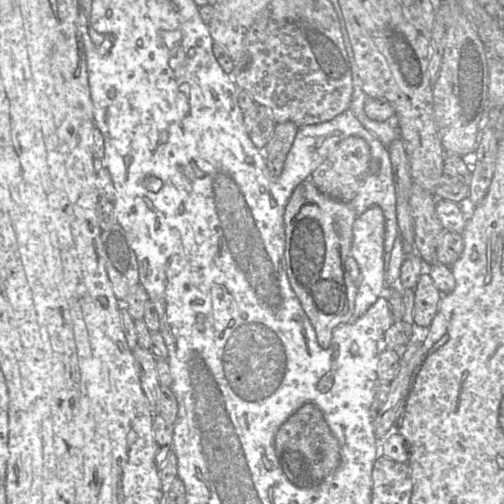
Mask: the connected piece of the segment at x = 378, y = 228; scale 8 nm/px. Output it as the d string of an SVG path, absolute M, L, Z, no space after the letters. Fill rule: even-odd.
M378 206L368 208L357 217L353 224L353 238L350 254L357 262L361 274L361 282L355 298L353 319L365 314L387 289L384 266L384 233L385 217L383 210Z

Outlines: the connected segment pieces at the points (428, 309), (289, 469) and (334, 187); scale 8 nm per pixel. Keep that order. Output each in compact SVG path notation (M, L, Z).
M427 271L419 277L414 294L412 322L420 327L428 327L437 313L443 294Z
M306 403L290 414L276 429L274 448L278 463L288 482L297 489L313 490L339 468L340 447L322 411Z
M349 136L338 143L333 152L312 172L309 180L326 196L351 202L370 171L371 152L363 138Z

